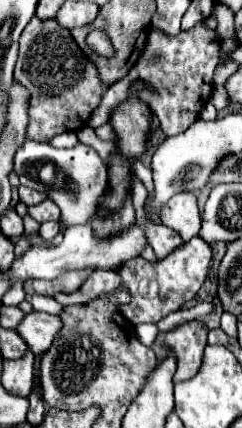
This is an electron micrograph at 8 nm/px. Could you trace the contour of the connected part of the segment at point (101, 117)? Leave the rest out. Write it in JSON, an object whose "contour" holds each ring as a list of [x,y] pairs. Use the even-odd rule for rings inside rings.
{"contour":[[[197,22],[191,30],[181,30],[177,36],[167,36],[159,28],[151,28],[147,34],[145,50],[141,58],[131,66],[127,72],[127,78],[121,78],[113,86],[107,88],[107,92],[101,98],[101,104],[93,110],[87,126],[97,128],[107,122],[107,110],[111,106],[117,106],[127,98],[127,90],[133,80],[141,78],[157,88],[155,94],[143,92],[143,98],[151,102],[155,116],[161,122],[161,130],[167,136],[175,136],[183,130],[187,130],[197,118],[203,106],[207,104],[213,88],[213,70],[219,64],[219,42],[213,34],[213,30],[205,28],[205,22]]]}

